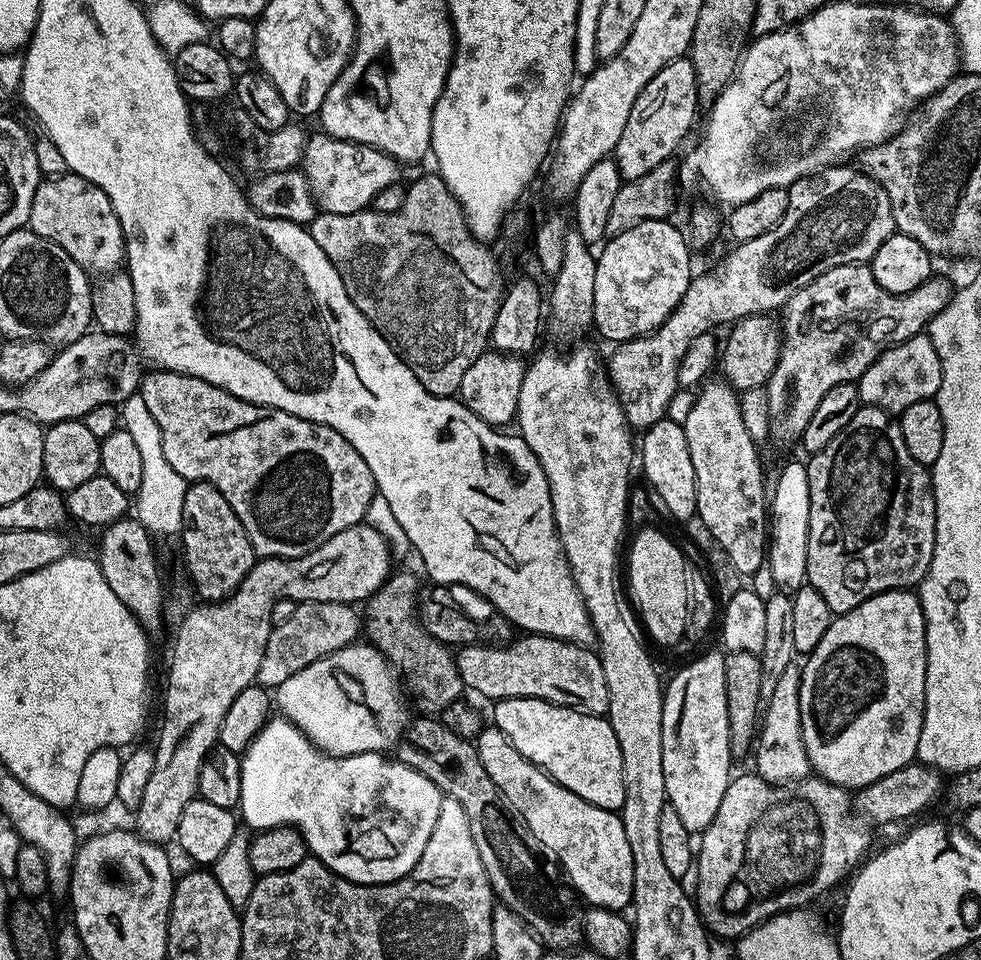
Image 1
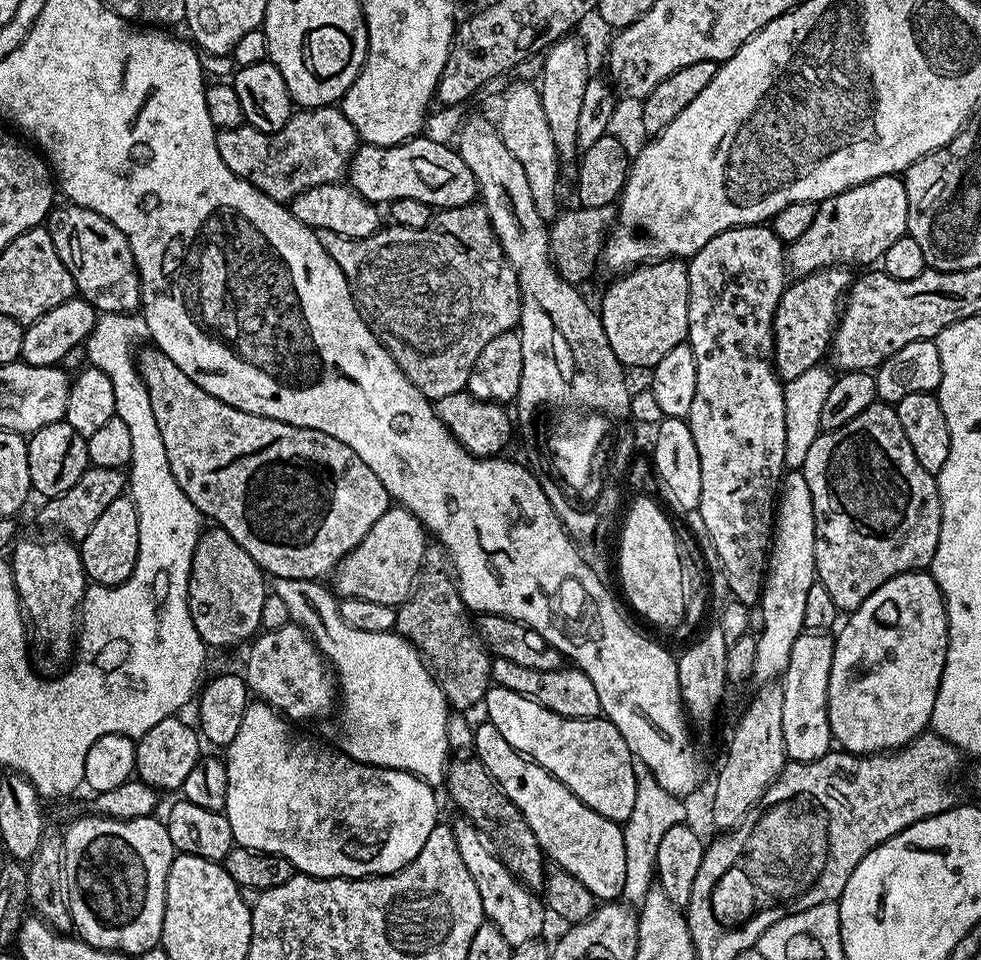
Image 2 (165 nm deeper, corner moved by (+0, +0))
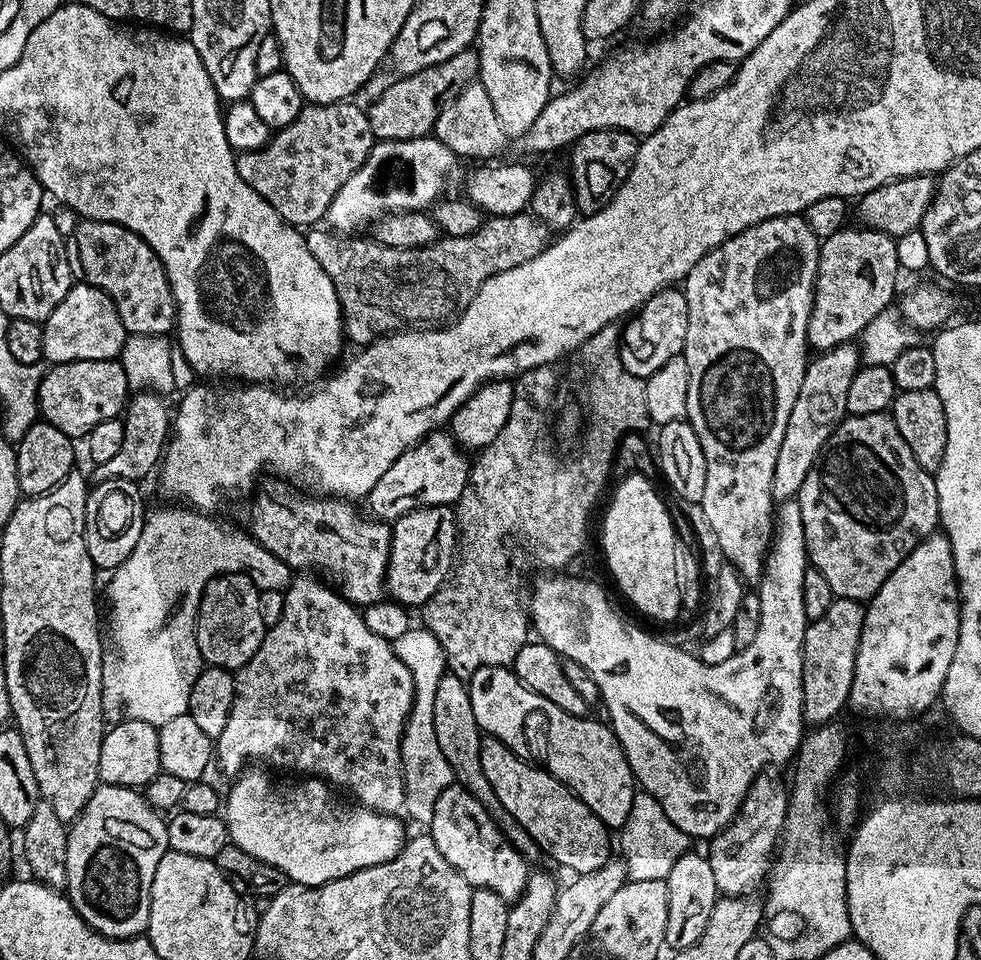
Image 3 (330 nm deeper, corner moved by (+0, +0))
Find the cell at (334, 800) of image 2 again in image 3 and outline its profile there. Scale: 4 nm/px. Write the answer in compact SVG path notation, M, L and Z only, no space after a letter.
M252 766L235 777L231 781L232 789L229 790L228 796L226 792L222 815L228 825L231 843L246 850L246 854L254 854L254 858L262 862L270 862L270 866L278 866L278 870L288 875L291 883L320 886L363 868L390 862L404 849L405 821L400 821L399 815L375 812L355 802L349 802L337 795L323 780L300 778L297 779L300 780L297 784L284 785L282 781L267 774L272 775L263 767Z

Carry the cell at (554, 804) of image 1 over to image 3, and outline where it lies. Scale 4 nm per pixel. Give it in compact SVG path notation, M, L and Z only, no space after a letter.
M485 735L482 739L482 770L498 794L498 802L534 838L545 853L548 852L572 874L593 872L610 859L614 844L608 841L609 829L585 806L576 793L560 783L543 767L535 768L525 757L511 752L497 736Z

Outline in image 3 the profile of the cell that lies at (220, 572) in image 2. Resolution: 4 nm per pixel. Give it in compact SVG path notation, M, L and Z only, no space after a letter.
M225 572L213 575L211 582L200 599L200 609L196 615L196 641L200 651L200 659L205 665L213 668L227 668L239 670L243 664L250 662L258 650L258 646L264 640L266 631L262 622L262 610L260 609L260 589L245 572Z

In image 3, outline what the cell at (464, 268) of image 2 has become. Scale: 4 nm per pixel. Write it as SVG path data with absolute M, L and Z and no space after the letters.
M521 214L518 216L494 216L485 219L480 225L480 229L474 234L466 234L465 236L444 236L434 241L430 246L422 246L421 248L391 248L385 244L376 243L375 239L360 240L364 238L353 238L348 234L337 234L324 226L312 226L307 229L306 239L308 241L308 249L310 254L314 254L314 258L318 258L318 266L322 266L322 270L326 270L326 274L330 274L330 278L336 287L336 293L340 299L340 309L344 311L344 330L349 341L352 340L356 346L367 346L373 340L379 340L382 332L376 329L376 319L379 318L380 312L385 312L388 316L393 316L396 320L401 320L404 326L419 326L424 330L432 330L437 326L444 326L453 318L460 315L466 306L470 306L470 302L474 298L474 294L478 294L478 290L485 284L494 274L498 274L502 270L510 270L514 266L522 266L522 262L530 262L530 258L534 258L541 250L547 248L550 243L549 229L545 228L535 216L531 214Z

